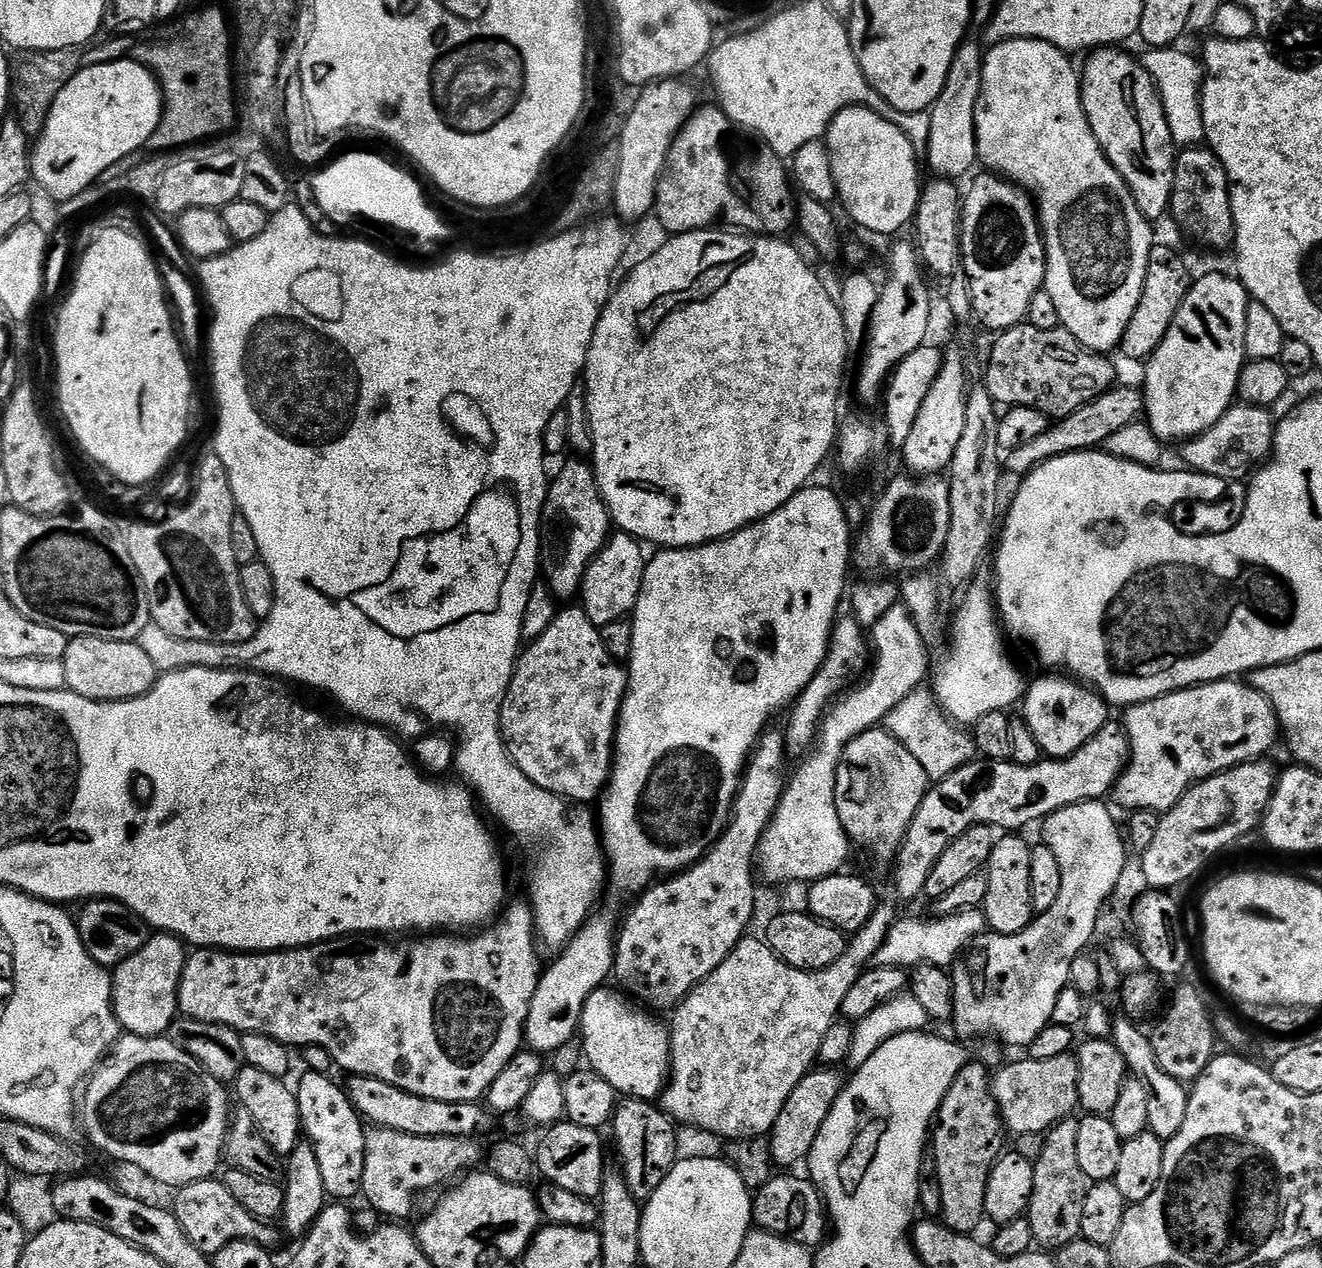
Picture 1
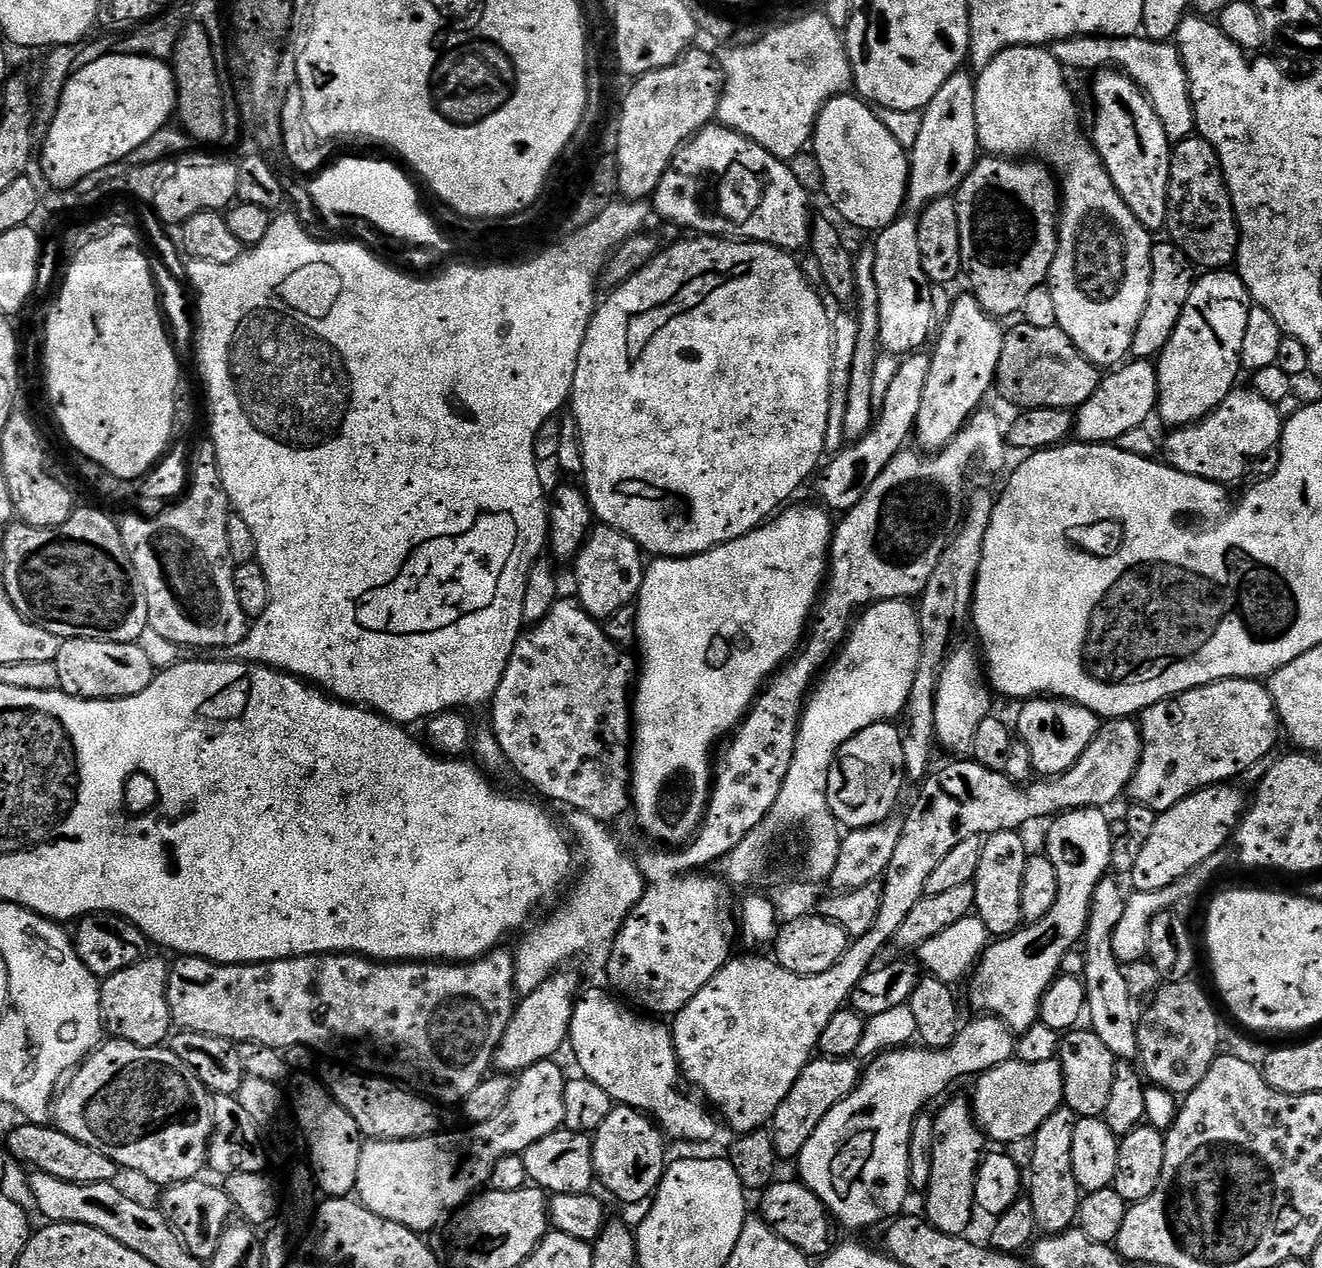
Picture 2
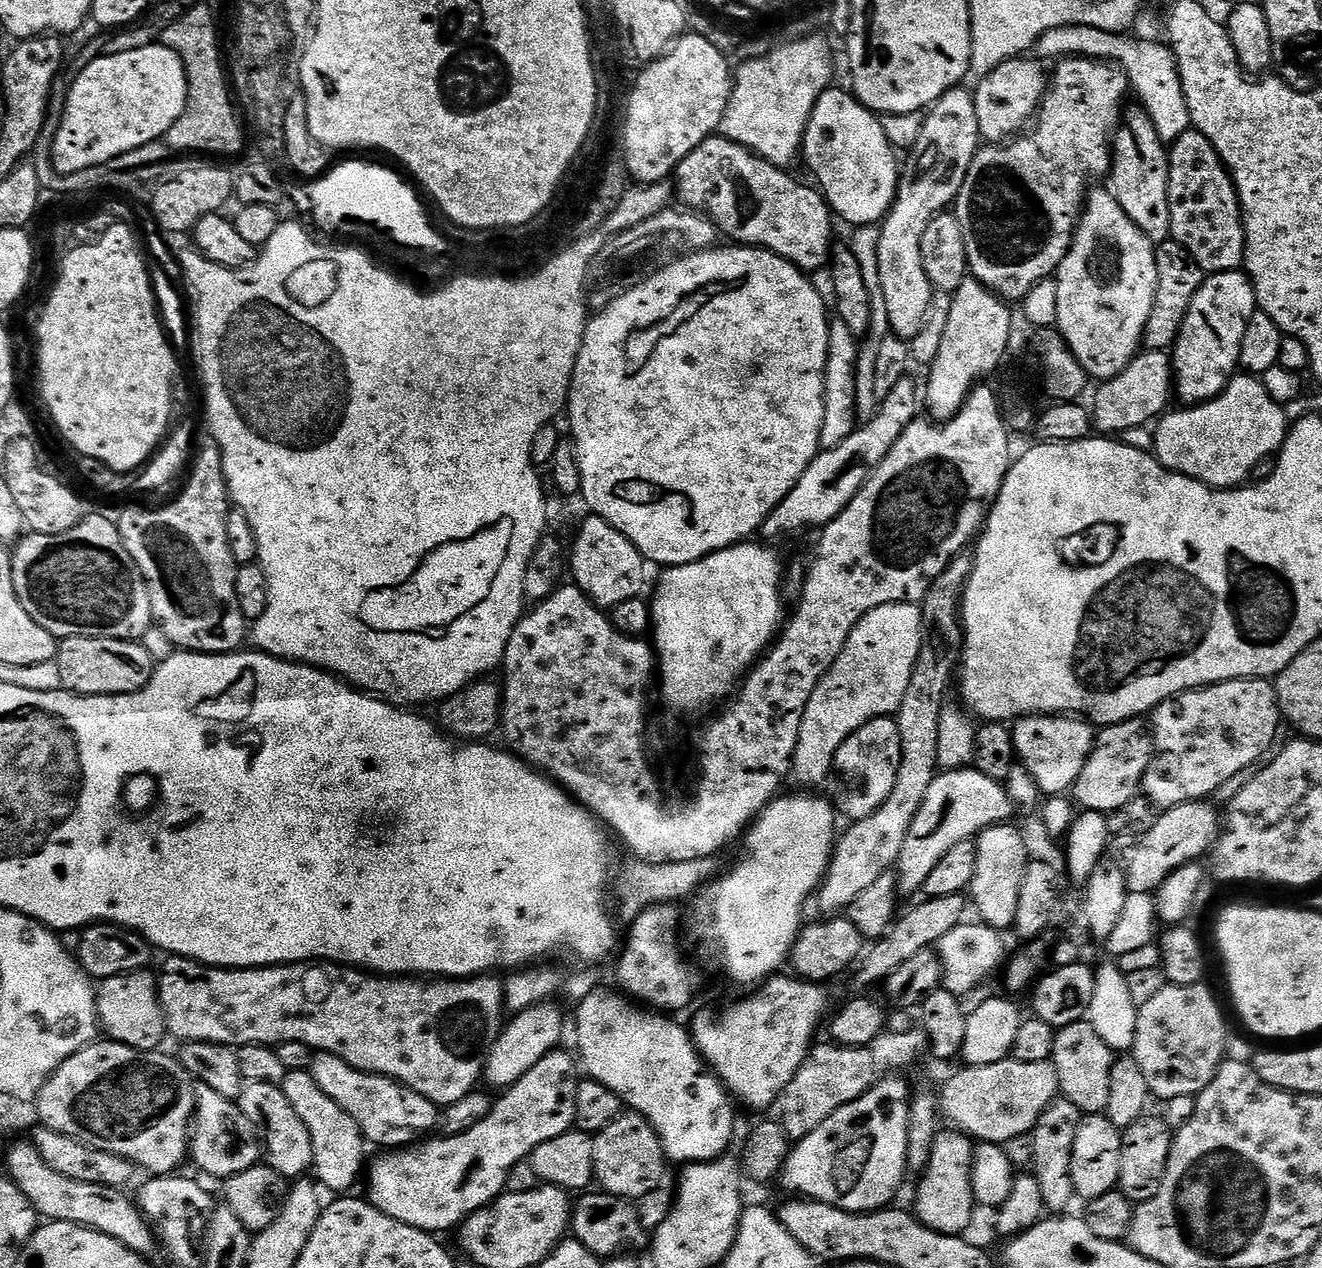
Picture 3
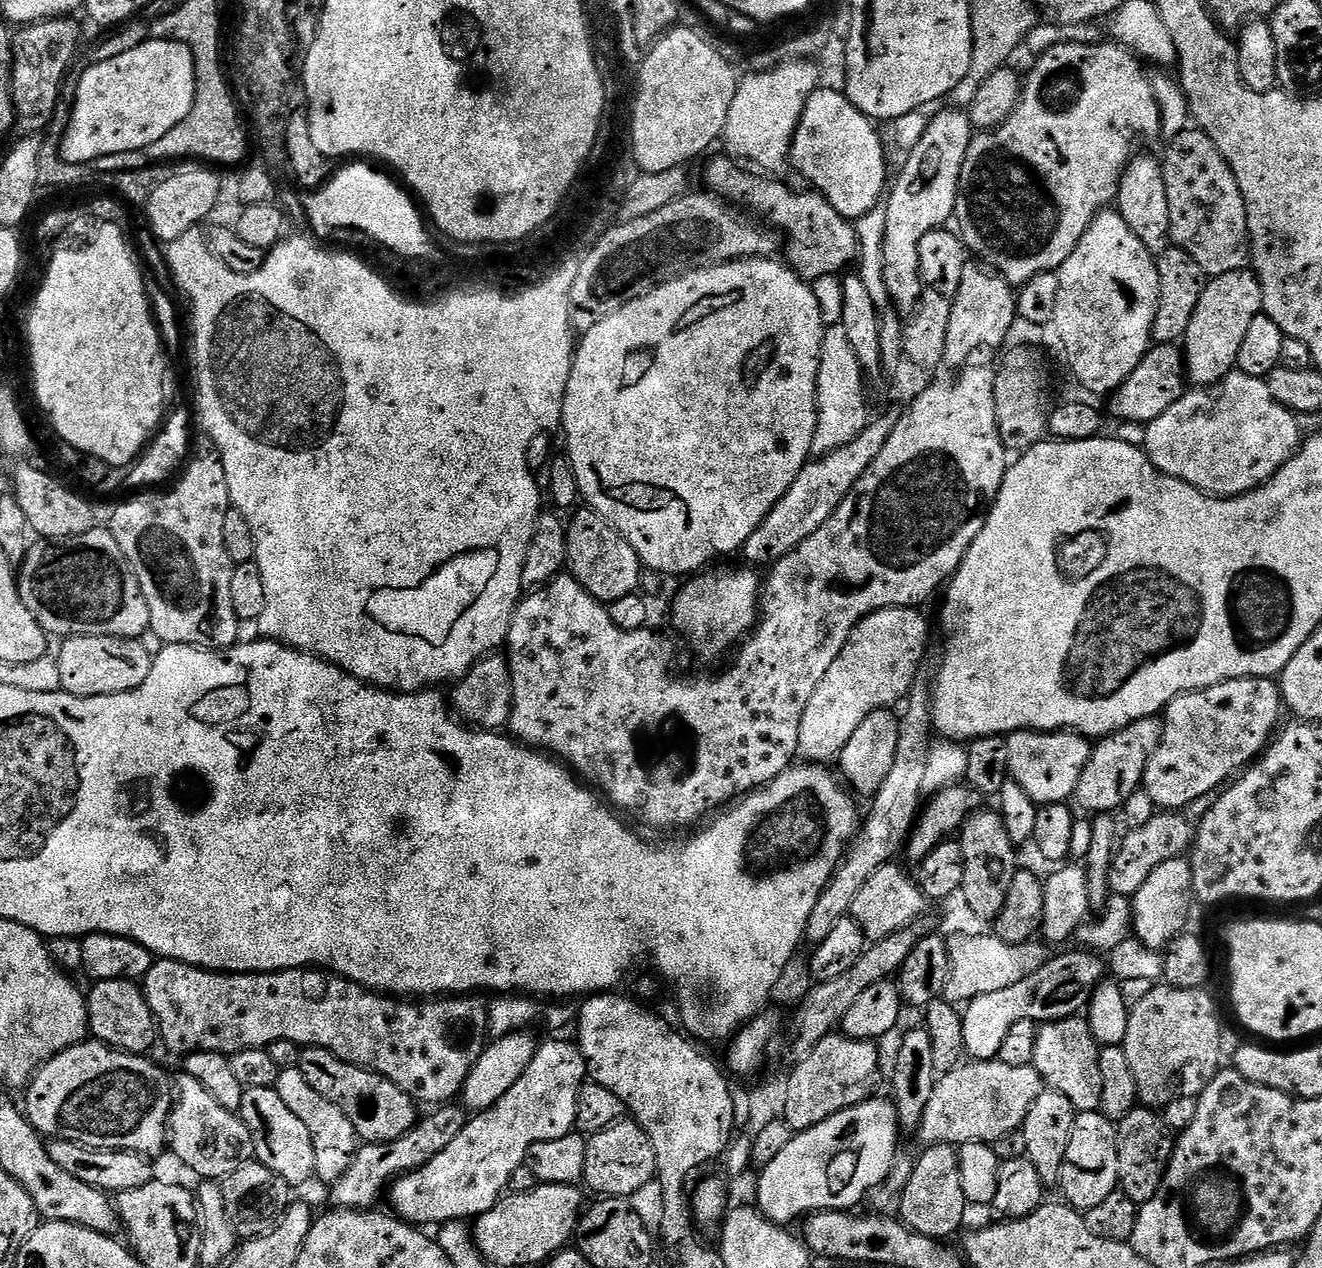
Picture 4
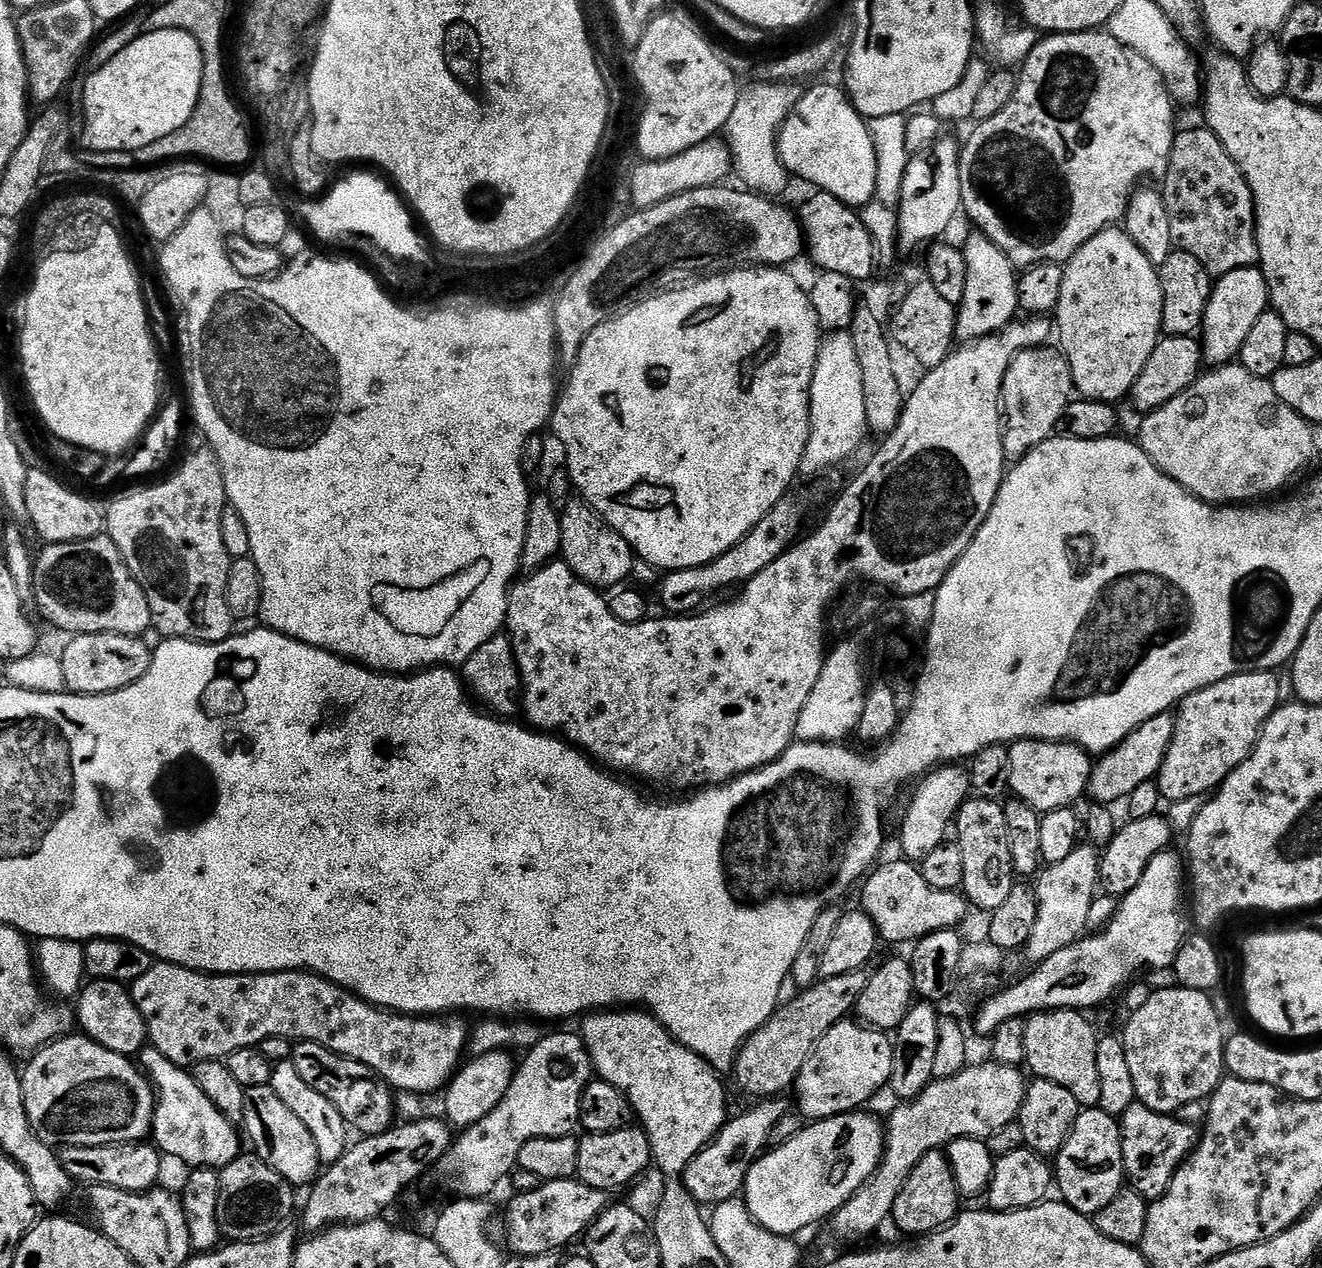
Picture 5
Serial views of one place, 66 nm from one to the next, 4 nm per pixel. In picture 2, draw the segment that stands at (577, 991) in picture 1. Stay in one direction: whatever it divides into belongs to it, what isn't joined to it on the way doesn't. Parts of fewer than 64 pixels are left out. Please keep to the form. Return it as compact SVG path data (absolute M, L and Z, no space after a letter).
M561 970L553 974L538 990L523 997L516 1005L516 1013L510 1018L510 1026L506 1026L506 1034L502 1034L502 1042L496 1051L495 1067L504 1074L519 1074L524 1069L534 1066L543 1060L551 1060L560 1047L565 1047L568 1031L572 1025L572 1011L576 1009L578 991L576 992L576 976L569 970Z

